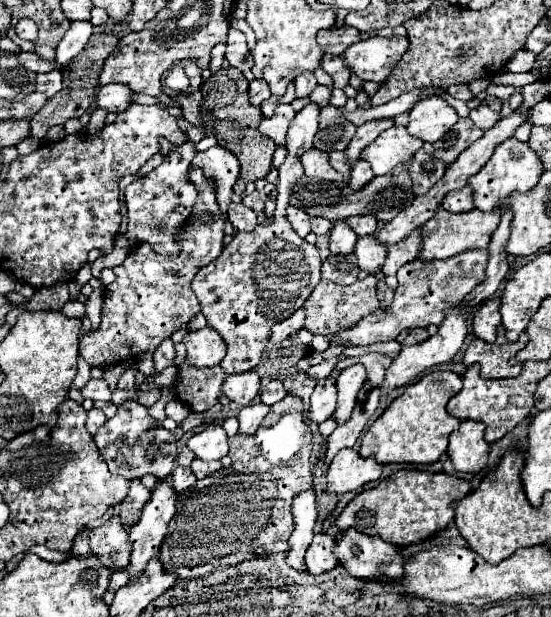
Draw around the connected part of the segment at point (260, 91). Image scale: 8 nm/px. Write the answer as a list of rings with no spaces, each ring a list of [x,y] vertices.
[[[254,79],[254,81],[250,81],[248,93],[250,93],[250,103],[252,103],[252,105],[260,105],[262,101],[266,101],[266,99],[272,95],[270,89],[268,89],[268,83],[266,83],[264,79]]]

